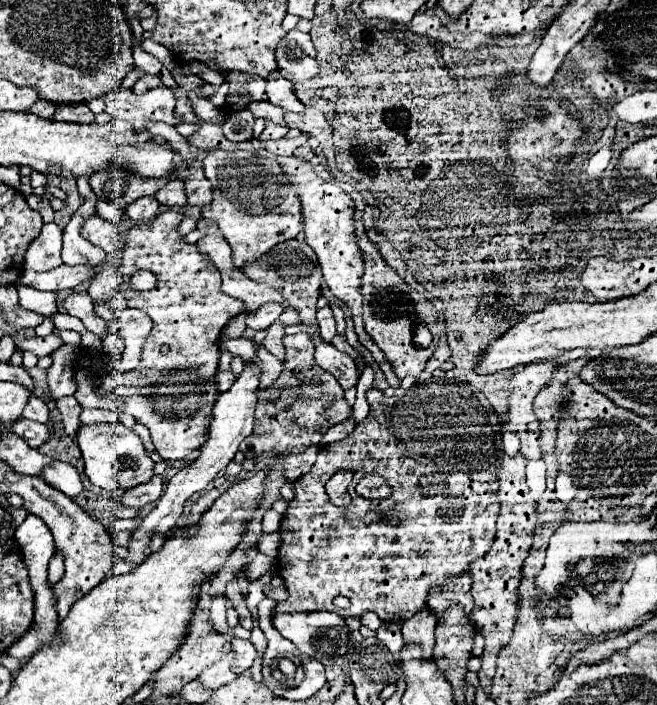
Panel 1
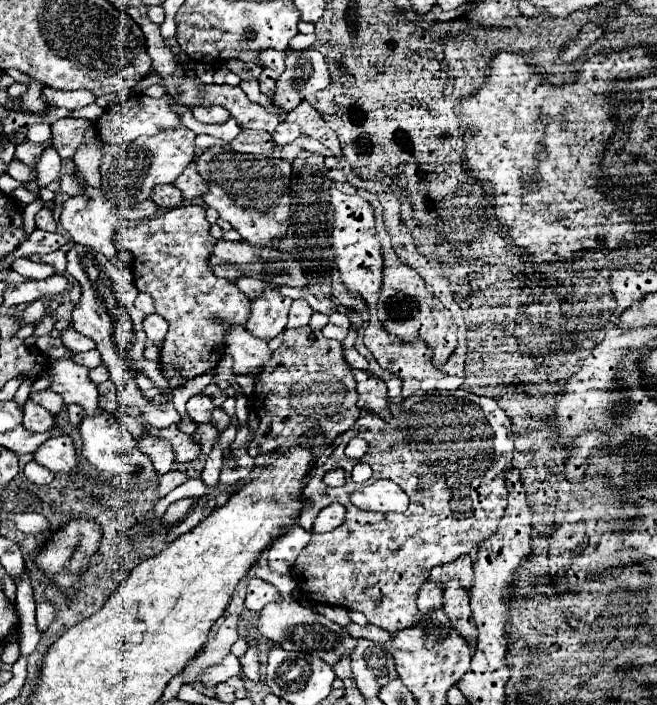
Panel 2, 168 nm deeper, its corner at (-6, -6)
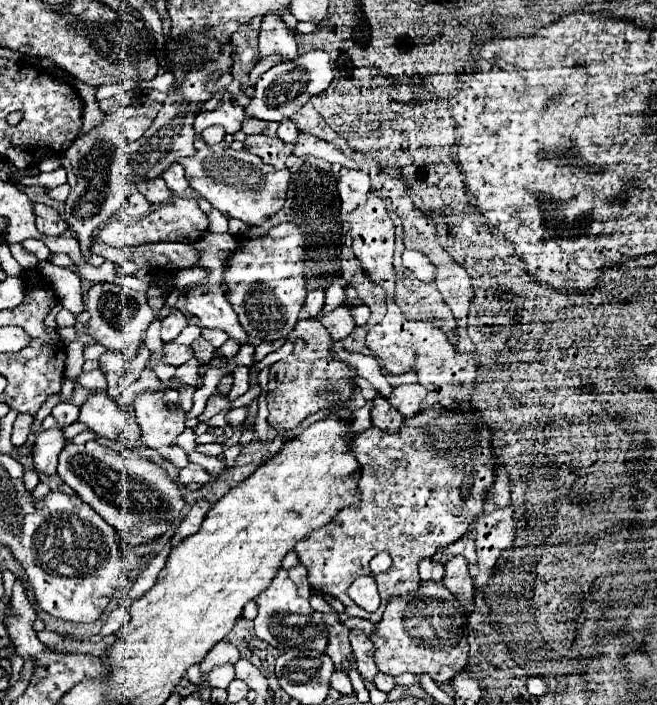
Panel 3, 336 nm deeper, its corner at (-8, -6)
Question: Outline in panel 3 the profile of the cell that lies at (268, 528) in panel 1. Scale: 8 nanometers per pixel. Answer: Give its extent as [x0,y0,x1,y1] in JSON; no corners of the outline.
[254,570,328,652]

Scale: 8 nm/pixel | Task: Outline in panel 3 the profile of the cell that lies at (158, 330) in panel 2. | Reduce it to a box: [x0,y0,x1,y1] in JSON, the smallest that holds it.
[160,312,188,342]

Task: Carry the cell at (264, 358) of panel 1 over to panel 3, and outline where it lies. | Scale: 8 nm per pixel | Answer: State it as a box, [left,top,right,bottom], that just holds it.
[176,272,248,344]

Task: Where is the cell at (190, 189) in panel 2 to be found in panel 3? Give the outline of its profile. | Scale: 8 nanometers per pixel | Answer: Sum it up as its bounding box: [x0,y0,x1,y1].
[164,164,190,194]

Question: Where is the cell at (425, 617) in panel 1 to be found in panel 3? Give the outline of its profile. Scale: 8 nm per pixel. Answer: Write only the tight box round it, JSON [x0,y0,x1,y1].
[420,560,444,582]

